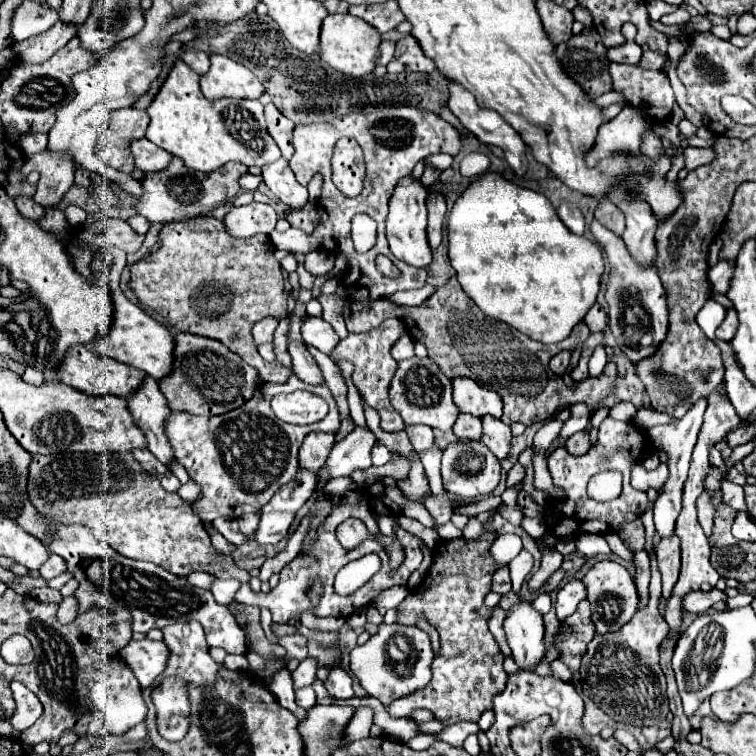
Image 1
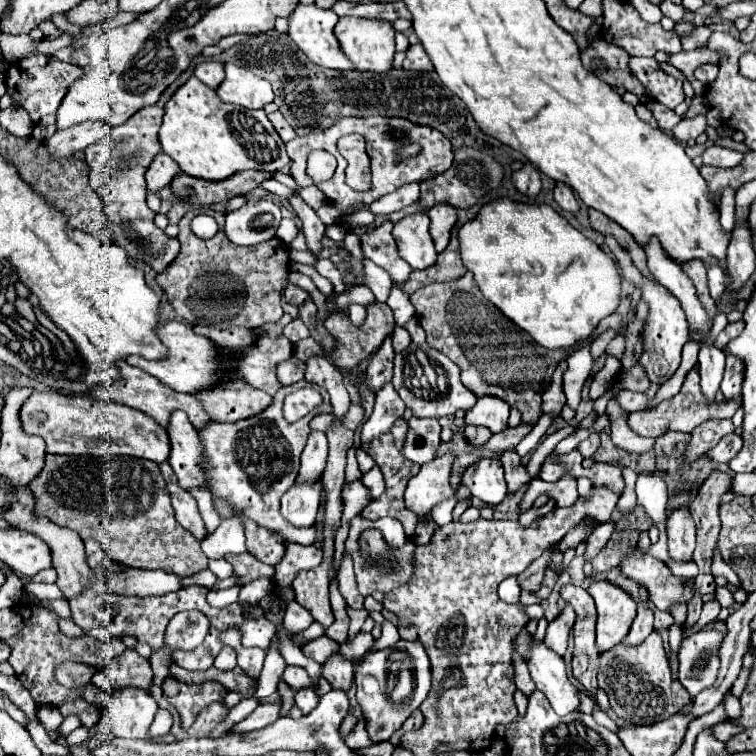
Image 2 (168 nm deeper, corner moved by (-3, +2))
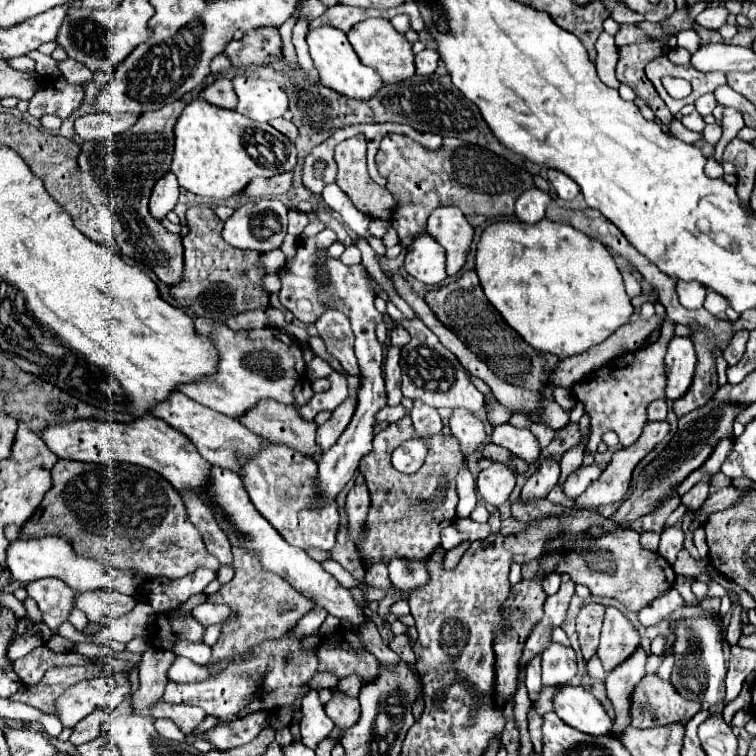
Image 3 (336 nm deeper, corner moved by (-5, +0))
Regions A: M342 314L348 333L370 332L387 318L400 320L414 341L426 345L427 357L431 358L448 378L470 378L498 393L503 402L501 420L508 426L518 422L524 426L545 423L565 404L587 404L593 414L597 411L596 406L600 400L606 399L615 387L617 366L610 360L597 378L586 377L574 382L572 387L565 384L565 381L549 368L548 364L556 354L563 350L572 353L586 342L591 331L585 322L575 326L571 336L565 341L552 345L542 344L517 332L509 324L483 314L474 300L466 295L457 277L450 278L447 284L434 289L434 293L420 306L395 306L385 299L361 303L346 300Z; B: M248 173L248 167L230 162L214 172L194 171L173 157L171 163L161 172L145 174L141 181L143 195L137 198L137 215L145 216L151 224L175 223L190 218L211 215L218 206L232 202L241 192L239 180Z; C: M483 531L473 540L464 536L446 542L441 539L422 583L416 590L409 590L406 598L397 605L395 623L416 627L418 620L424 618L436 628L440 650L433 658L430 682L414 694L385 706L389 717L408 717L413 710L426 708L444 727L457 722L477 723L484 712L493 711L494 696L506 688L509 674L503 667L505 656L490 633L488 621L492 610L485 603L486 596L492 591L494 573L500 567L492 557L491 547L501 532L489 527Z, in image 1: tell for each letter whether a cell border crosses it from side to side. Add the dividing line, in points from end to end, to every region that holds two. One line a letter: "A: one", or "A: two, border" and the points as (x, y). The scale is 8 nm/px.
A: one
B: one
C: one

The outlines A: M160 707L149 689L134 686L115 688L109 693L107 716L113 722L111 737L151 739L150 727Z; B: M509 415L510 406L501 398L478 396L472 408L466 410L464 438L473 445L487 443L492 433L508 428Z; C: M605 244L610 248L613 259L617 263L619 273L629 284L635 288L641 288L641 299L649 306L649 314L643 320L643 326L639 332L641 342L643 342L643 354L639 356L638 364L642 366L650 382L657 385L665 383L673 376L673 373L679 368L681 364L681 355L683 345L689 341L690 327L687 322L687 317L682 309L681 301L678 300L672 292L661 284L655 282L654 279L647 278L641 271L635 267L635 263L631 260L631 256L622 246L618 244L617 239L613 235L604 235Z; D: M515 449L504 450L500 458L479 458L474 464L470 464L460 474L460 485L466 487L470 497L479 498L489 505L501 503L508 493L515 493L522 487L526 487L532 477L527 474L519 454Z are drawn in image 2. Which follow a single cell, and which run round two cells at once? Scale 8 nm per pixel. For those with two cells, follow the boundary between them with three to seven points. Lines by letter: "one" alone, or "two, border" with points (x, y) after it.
A: one
B: two, border (464, 423), (485, 425), (492, 432)
C: one
D: two, border (500, 458), (503, 475), (508, 492)

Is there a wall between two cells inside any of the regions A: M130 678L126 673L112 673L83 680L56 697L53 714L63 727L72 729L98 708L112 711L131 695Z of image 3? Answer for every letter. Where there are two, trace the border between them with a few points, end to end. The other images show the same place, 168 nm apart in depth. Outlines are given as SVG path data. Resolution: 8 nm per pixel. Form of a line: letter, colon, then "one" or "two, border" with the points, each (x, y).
A: one

